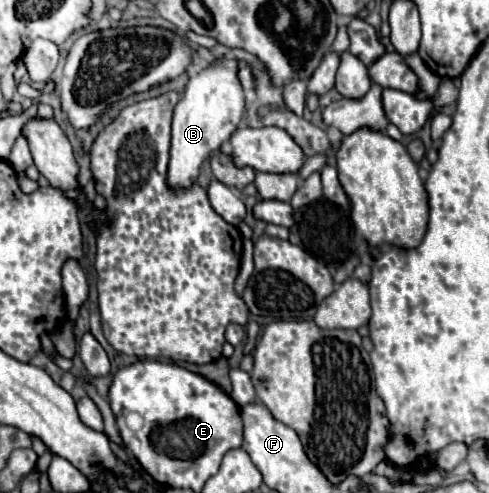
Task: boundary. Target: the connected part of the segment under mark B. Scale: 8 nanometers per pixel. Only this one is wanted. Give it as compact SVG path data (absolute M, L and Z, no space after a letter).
M224 58L188 80L184 96L174 108L172 120L172 148L166 180L170 190L188 190L194 186L204 160L208 160L212 152L220 150L220 146L230 140L230 134L234 134L242 120L242 112L244 92L236 78L236 60Z

